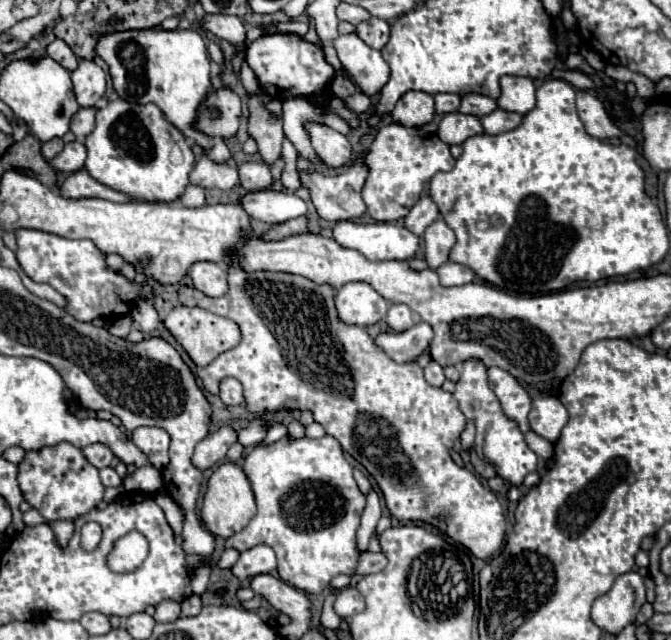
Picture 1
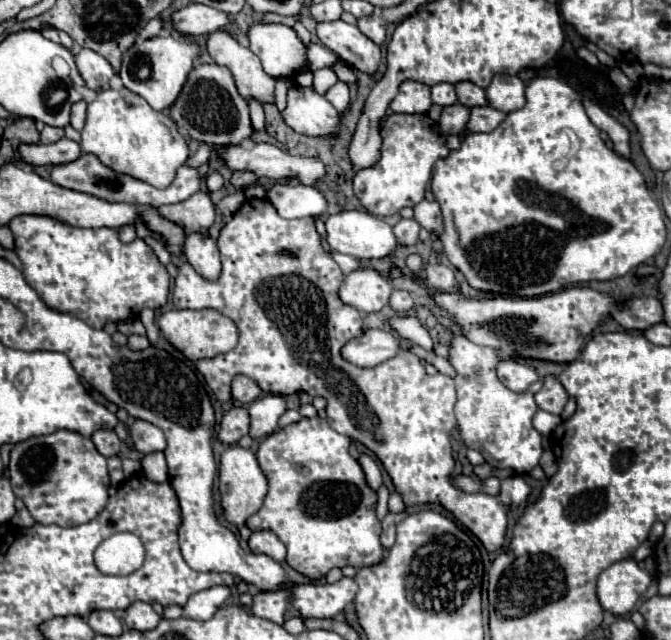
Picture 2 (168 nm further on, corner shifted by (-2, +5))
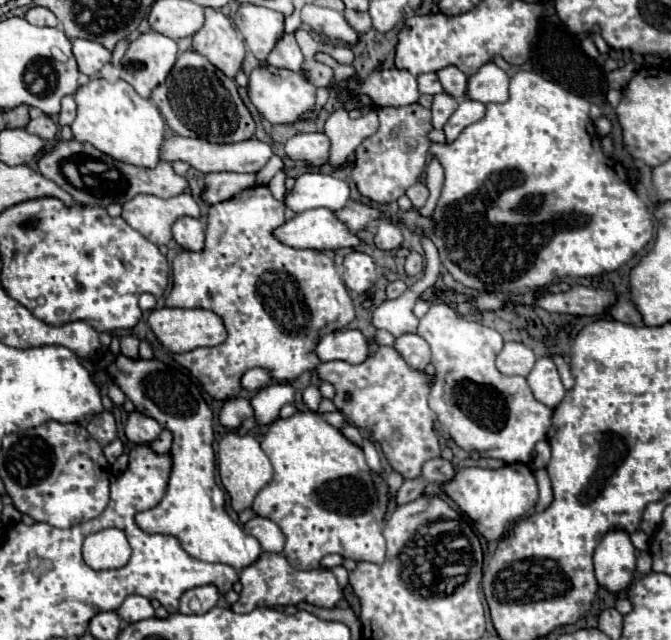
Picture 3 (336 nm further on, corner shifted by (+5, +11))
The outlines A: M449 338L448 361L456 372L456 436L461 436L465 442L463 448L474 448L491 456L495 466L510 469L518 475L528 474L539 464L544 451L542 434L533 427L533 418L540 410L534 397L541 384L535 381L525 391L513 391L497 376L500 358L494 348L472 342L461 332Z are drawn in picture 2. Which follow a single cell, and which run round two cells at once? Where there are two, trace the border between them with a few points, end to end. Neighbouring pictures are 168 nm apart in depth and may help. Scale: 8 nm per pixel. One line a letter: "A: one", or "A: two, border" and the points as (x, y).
A: one

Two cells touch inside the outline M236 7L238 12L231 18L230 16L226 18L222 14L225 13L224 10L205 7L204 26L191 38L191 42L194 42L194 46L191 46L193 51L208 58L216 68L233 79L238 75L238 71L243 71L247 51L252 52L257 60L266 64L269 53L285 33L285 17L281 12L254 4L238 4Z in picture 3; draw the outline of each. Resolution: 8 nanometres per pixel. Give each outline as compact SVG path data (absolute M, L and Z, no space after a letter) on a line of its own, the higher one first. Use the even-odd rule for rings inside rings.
M238 4L236 7L236 16L231 16L233 25L239 31L247 51L266 64L277 40L284 36L285 17L281 12L254 4Z
M205 7L204 26L191 38L194 42L191 49L208 58L228 78L235 79L238 71L243 71L247 46L232 18L226 18L222 13L225 13L224 10Z

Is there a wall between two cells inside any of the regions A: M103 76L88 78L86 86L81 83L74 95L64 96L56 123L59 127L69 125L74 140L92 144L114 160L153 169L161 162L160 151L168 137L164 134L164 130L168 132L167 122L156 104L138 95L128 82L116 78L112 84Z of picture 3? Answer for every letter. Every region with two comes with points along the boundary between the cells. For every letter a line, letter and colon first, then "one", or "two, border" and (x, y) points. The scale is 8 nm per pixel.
A: two, border (73, 95), (72, 97), (76, 104), (76, 114), (70, 125)

